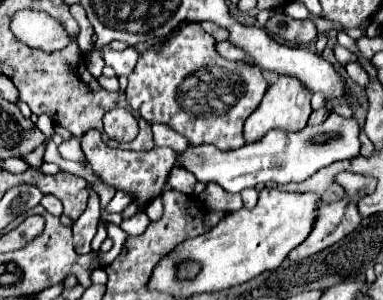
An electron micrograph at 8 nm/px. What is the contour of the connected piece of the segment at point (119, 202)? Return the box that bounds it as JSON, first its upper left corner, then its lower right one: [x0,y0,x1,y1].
[106,191,132,213]

